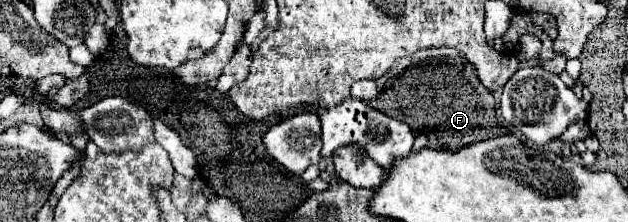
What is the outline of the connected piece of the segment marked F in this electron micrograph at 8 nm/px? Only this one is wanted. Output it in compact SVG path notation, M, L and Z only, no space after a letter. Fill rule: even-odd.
M428 48L414 56L404 56L376 84L380 94L368 104L408 124L414 136L424 134L428 148L456 152L474 142L508 134L496 116L492 92L482 86L474 66L452 48Z

